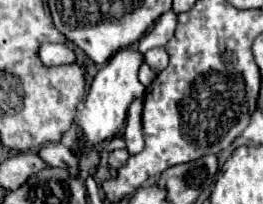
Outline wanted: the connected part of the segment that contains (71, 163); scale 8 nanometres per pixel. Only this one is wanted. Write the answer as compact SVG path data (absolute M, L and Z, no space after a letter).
M61 143L45 145L45 147L41 147L41 149L39 149L39 153L37 153L37 155L39 155L47 165L53 165L53 167L63 165L63 167L67 167L67 169L69 169L69 173L71 173L71 175L79 173L75 155L73 155L65 145L61 145Z

